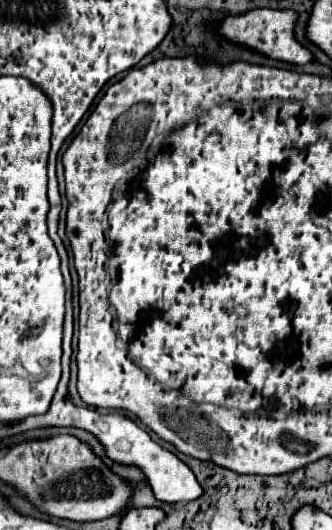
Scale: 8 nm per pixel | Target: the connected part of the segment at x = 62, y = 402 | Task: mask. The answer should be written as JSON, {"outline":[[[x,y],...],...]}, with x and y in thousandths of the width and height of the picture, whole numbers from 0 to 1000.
{"outline":[[[184,481],[184,511],[196,519],[196,543],[199,543],[199,570],[196,570],[196,632],[190,632],[190,711],[178,719],[178,730],[172,730],[172,742],[154,757],[154,772],[148,779],[123,783],[123,787],[87,787],[75,791],[75,798],[51,802],[51,809],[63,817],[75,813],[93,813],[93,809],[136,809],[136,806],[232,806],[232,809],[256,809],[268,817],[280,817],[298,836],[310,840],[322,862],[346,874],[364,874],[364,877],[401,877],[401,881],[419,881],[467,938],[491,949],[563,949],[563,945],[581,945],[593,938],[605,938],[611,923],[605,915],[593,911],[581,889],[515,851],[491,847],[479,836],[467,836],[455,828],[455,821],[425,809],[407,794],[395,794],[389,787],[361,775],[343,775],[331,779],[298,779],[286,772],[232,772],[214,753],[208,753],[208,742],[202,742],[202,723],[208,723],[208,681],[214,681],[214,670],[220,658],[214,645],[220,640],[223,602],[220,602],[220,574],[217,574],[217,528],[208,523],[208,492],[202,492],[202,481]]]}

